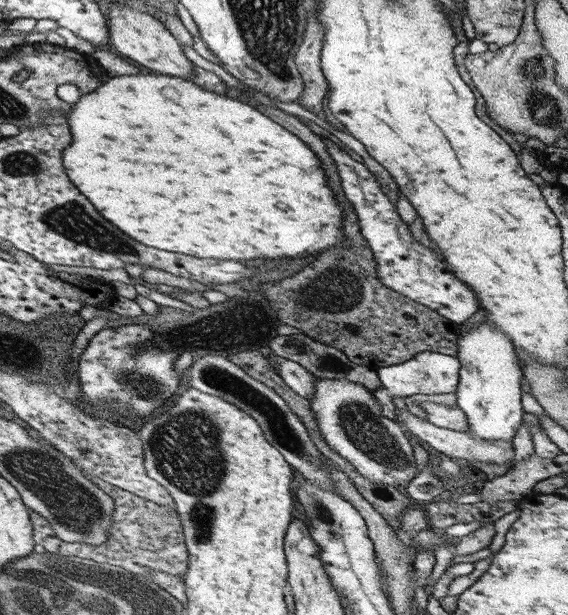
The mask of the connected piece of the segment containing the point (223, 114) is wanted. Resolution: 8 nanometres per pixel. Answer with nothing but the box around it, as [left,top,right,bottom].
[60,73,342,261]

